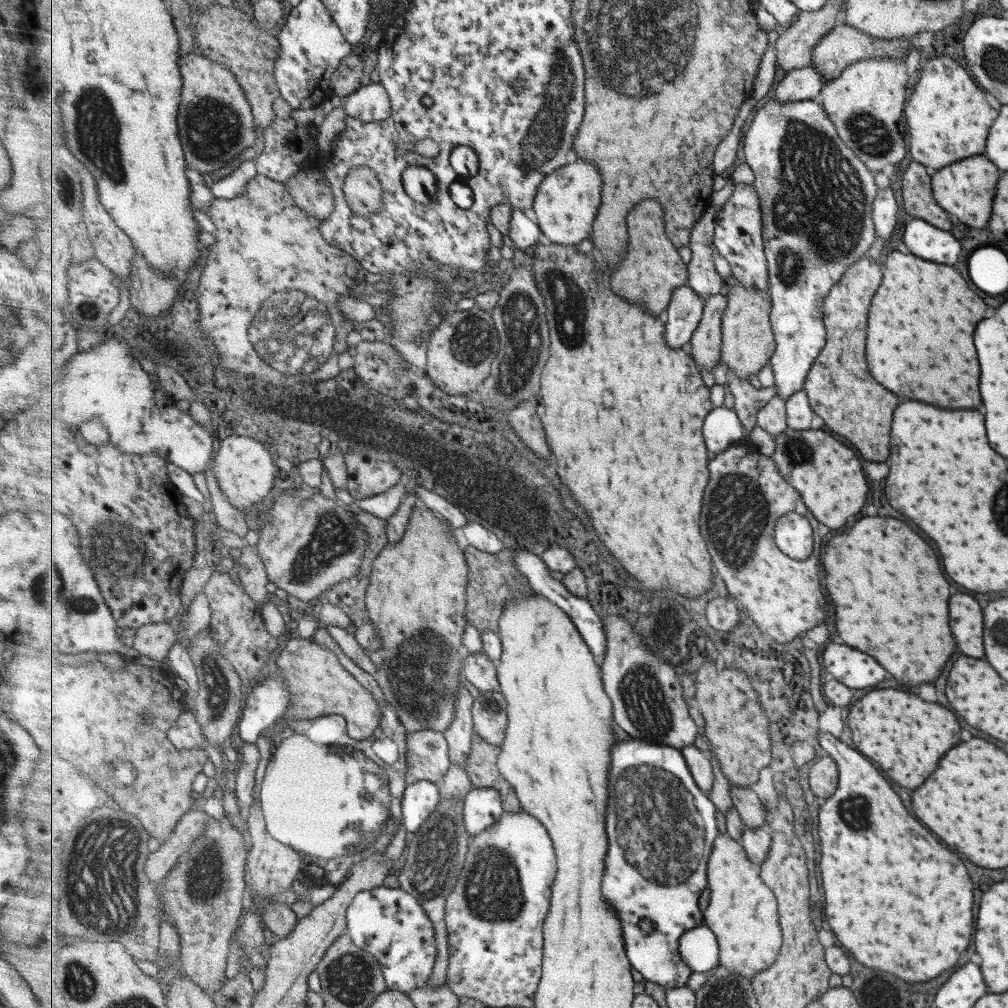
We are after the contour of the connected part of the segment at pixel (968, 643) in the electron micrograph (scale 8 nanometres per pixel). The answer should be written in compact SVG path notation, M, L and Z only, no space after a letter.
M961 594L949 598L949 628L961 654L971 658L983 656L981 610L975 598Z

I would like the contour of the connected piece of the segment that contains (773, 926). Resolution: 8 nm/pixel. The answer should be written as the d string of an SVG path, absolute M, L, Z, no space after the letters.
M728 832L721 833L714 842L708 864L708 886L711 887L711 898L704 918L706 926L717 935L720 964L740 975L755 978L776 961L784 944L783 927L779 920L779 902L773 889L762 877L762 865L749 858L743 842L735 840Z

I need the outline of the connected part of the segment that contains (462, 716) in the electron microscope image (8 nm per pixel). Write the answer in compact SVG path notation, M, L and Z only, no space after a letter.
M463 686L459 688L457 700L457 716L453 724L443 732L448 739L451 761L466 770L466 764L471 754L474 729L473 704L474 698L471 692Z

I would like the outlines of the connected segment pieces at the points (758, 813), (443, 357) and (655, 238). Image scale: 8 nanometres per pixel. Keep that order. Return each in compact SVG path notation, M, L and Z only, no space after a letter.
M732 786L731 794L734 806L737 807L747 827L765 826L768 810L761 797L751 787Z
M478 305L467 311L457 310L439 320L437 330L430 334L427 352L427 374L434 384L449 394L463 395L479 388L491 374L500 351L500 336L495 319L490 311Z
M645 200L631 210L628 216L628 251L624 261L616 266L616 271L609 277L617 294L625 294L625 300L629 300L631 304L637 303L637 306L643 308L647 302L647 310L655 315L664 315L676 290L690 281L688 264L665 232L667 223L664 216L665 209L657 200Z

